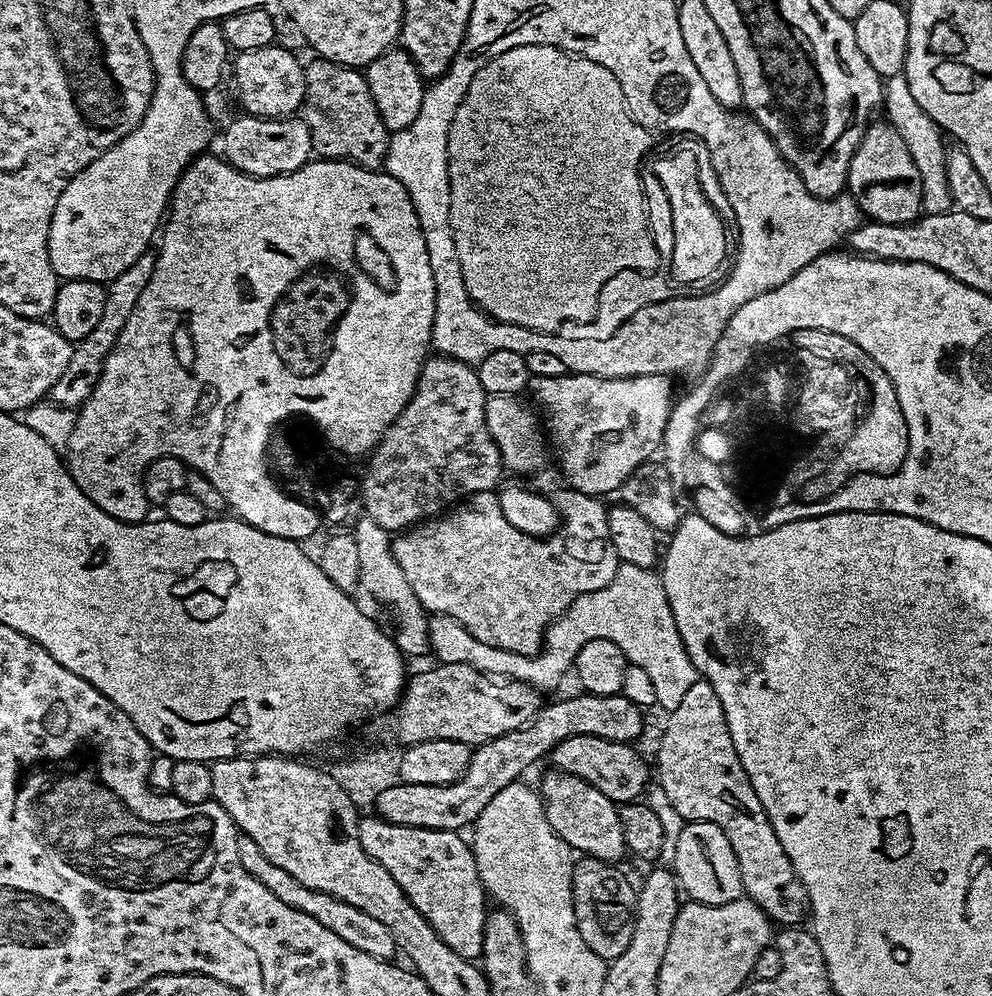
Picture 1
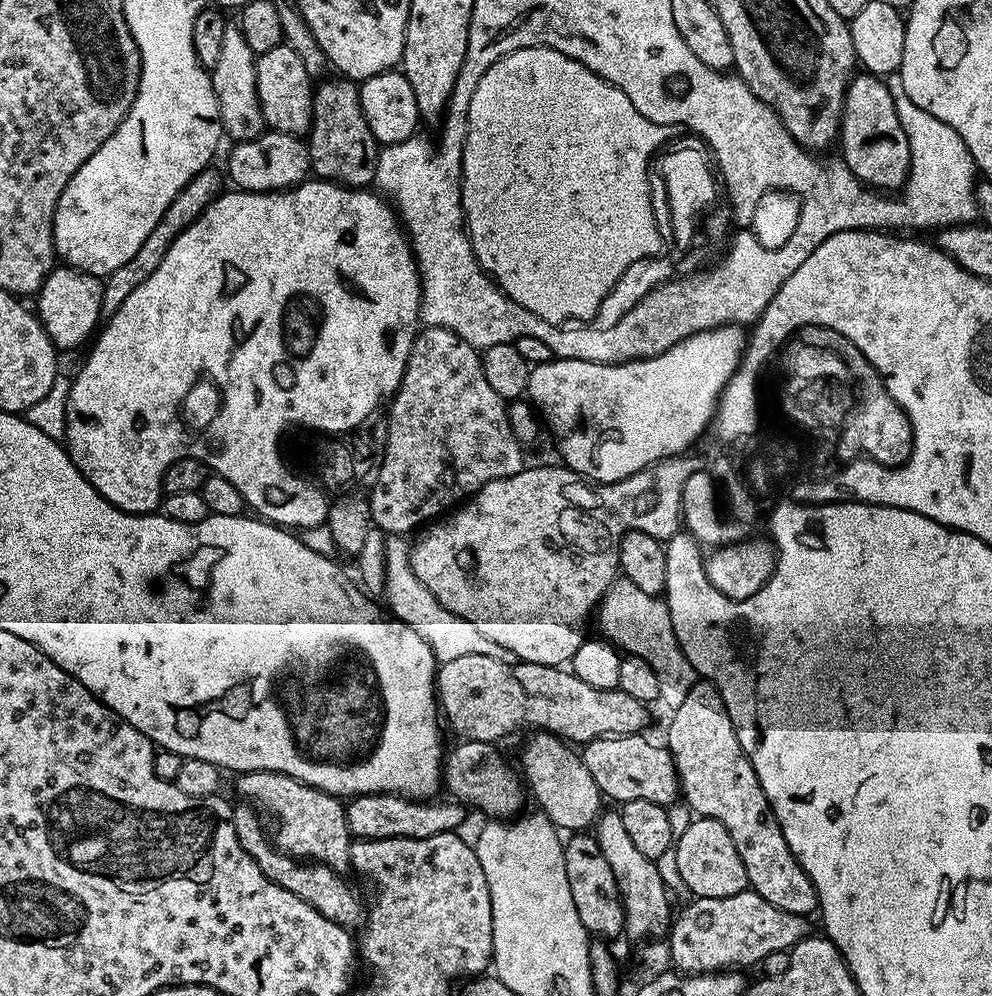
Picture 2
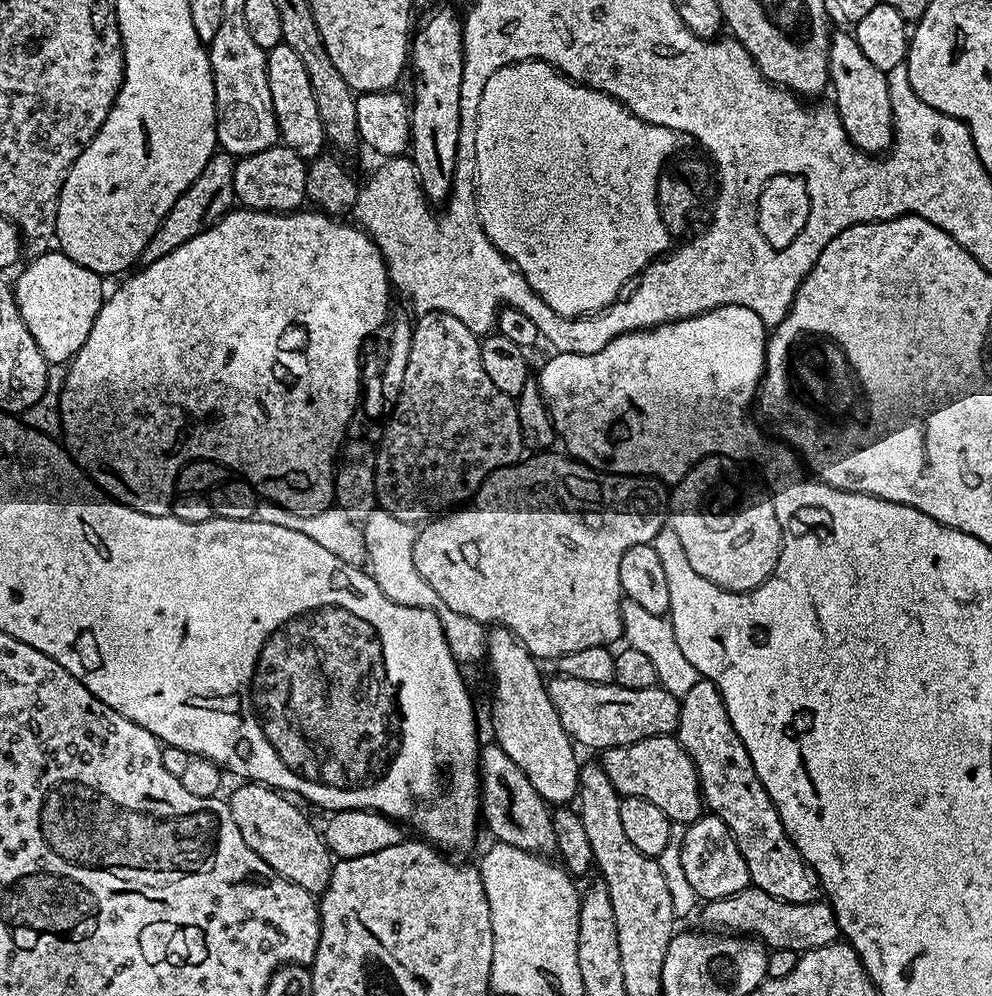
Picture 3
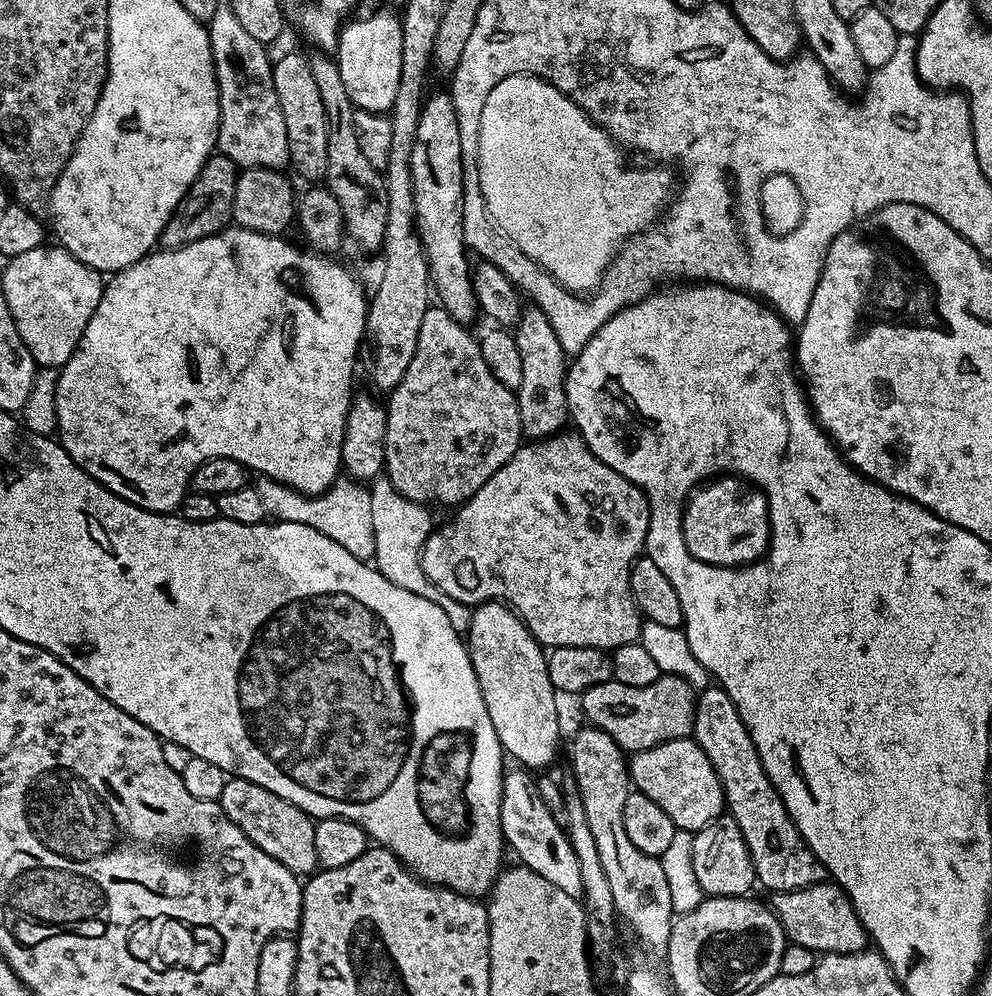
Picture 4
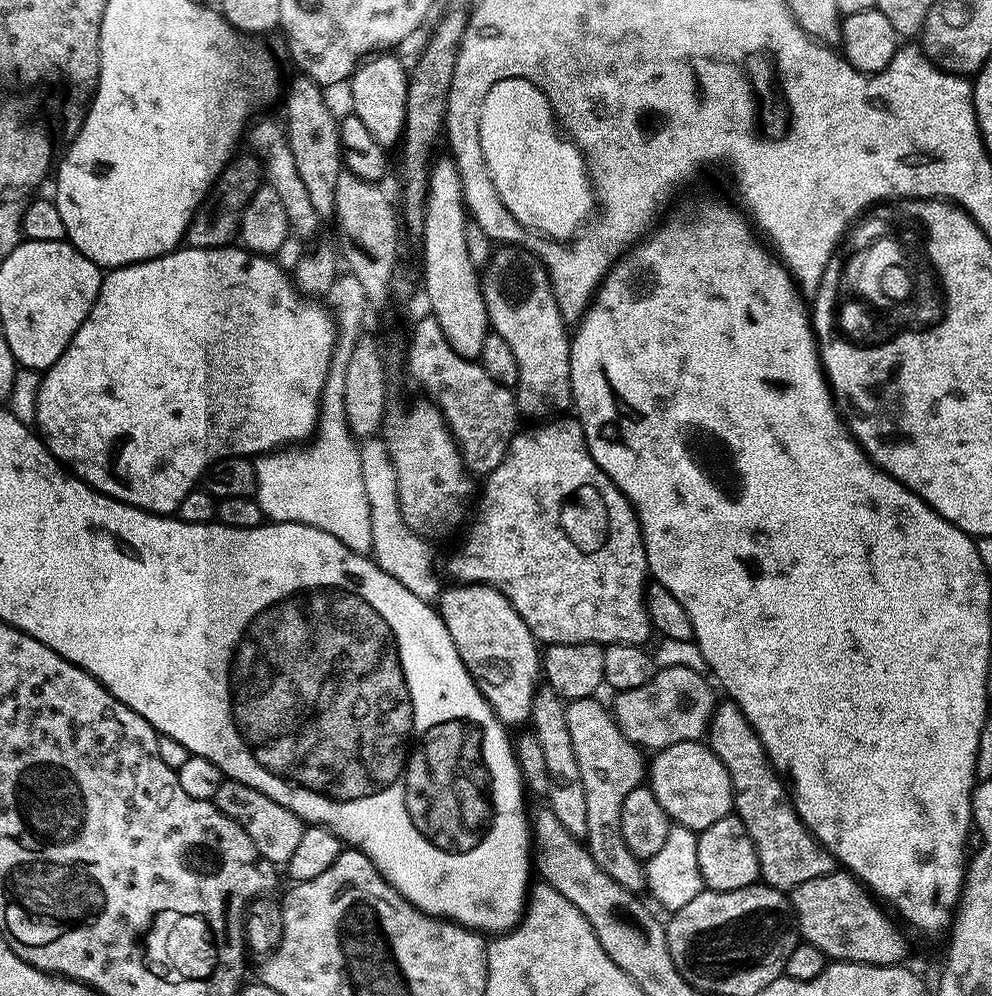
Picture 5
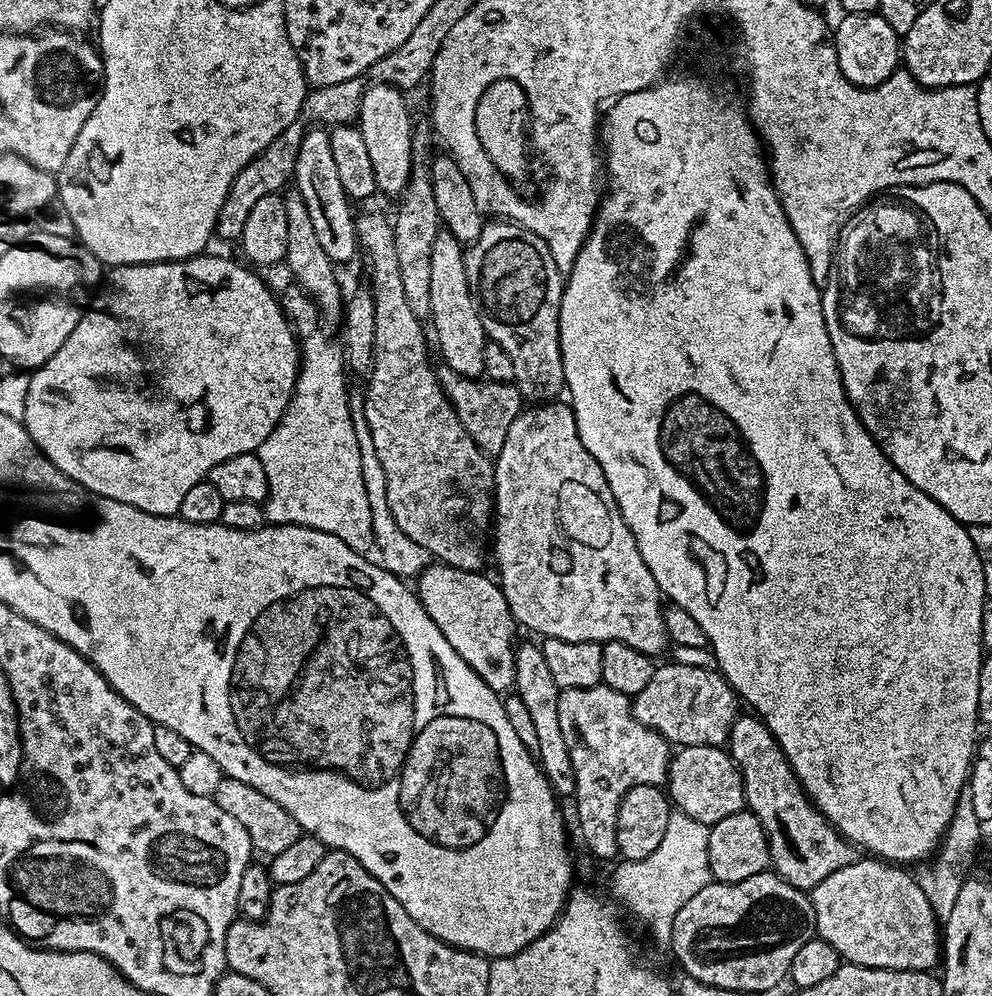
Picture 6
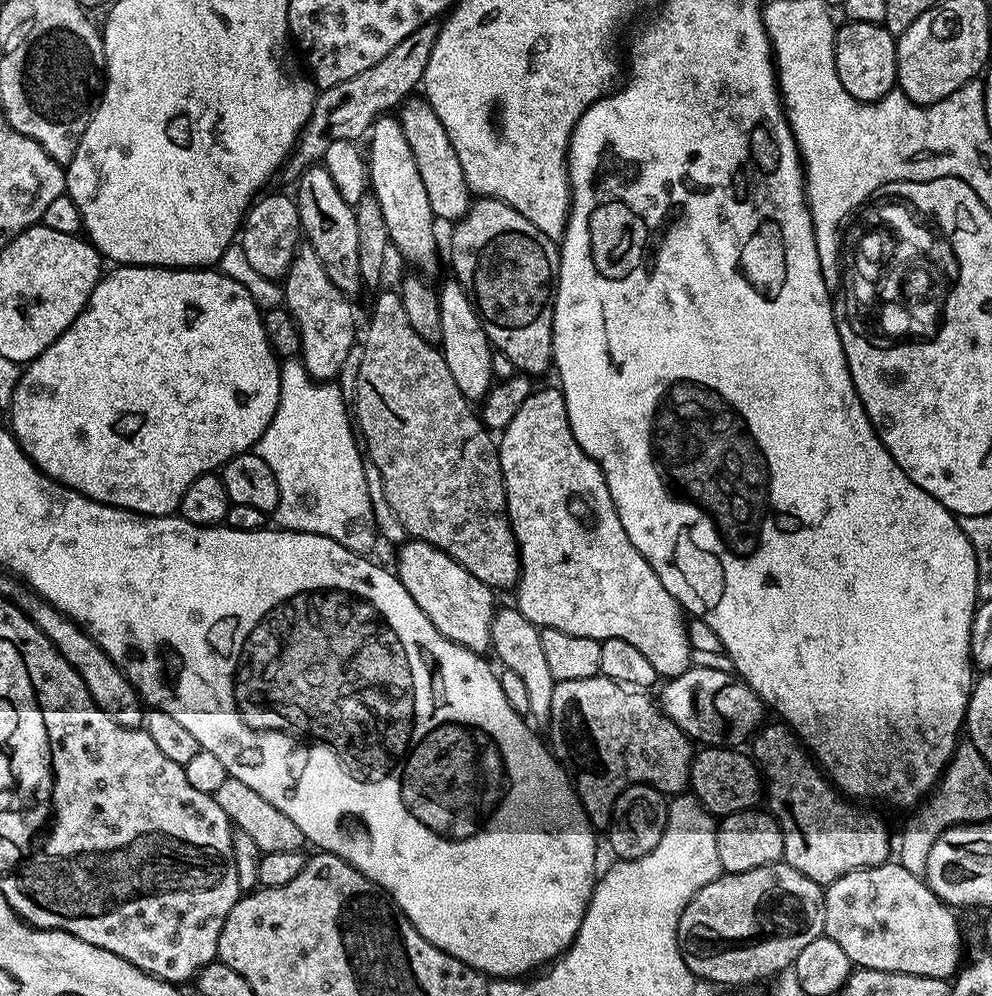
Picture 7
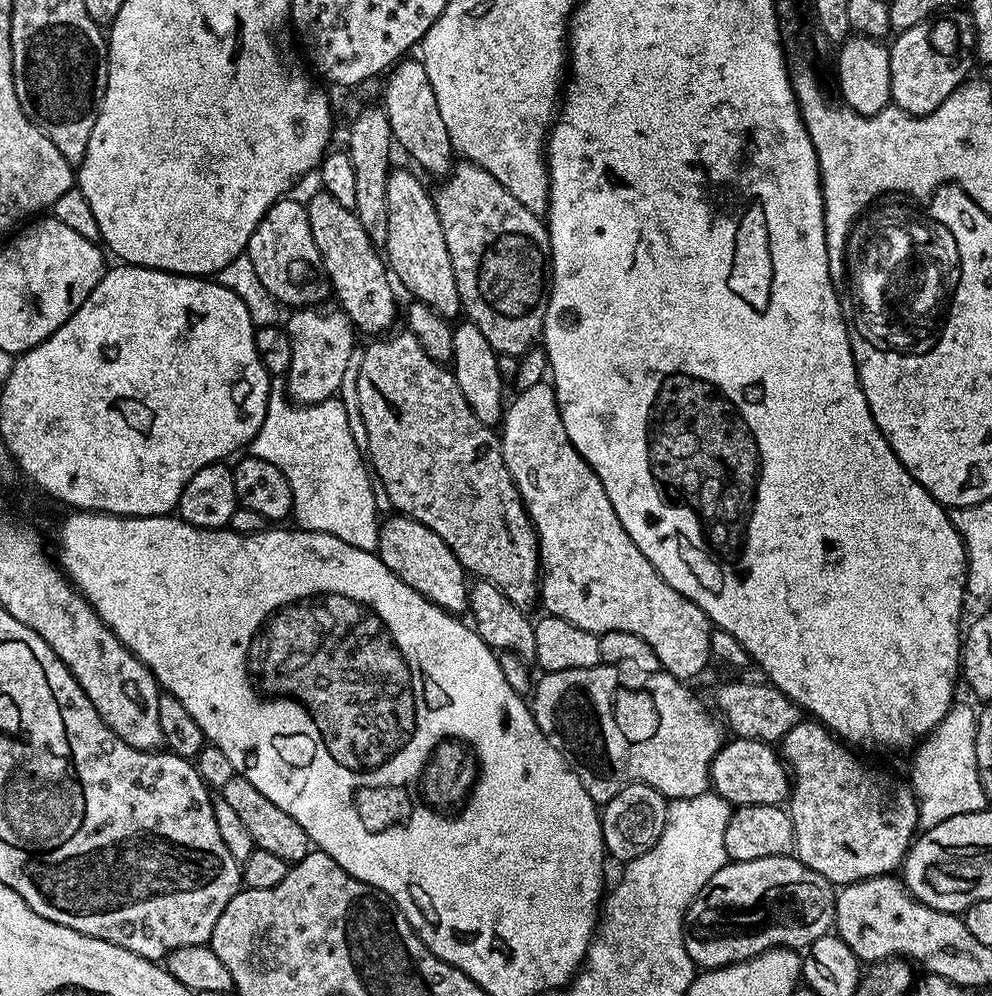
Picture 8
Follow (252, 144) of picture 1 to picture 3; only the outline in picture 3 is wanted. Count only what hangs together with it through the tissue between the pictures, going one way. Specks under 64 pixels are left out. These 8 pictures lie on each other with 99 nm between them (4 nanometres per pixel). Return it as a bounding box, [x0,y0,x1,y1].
[234,143,308,212]

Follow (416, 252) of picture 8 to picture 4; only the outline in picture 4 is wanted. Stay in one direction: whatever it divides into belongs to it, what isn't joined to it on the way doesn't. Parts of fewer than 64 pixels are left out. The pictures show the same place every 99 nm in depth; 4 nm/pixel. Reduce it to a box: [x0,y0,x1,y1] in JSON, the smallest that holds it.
[334,12,402,113]

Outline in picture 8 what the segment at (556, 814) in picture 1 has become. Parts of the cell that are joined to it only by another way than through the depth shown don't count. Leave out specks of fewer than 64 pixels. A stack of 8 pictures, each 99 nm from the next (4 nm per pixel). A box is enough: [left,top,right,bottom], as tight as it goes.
[376,514,470,613]

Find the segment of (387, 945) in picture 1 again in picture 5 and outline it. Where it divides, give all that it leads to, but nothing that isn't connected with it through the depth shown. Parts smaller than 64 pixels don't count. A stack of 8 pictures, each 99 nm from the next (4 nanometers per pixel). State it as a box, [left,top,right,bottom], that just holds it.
[214,778,306,865]

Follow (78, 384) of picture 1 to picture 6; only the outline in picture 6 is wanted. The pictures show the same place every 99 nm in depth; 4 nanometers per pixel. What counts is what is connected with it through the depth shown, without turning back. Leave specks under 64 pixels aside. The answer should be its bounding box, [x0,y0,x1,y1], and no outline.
[215,79,365,241]

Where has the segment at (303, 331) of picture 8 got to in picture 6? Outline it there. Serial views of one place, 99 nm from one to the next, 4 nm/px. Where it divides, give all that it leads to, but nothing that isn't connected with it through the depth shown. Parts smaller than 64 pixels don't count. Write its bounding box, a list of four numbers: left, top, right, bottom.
[284,188,345,321]

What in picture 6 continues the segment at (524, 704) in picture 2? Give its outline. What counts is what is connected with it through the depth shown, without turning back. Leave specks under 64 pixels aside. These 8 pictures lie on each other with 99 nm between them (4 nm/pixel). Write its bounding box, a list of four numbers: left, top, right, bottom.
[631,662,738,748]

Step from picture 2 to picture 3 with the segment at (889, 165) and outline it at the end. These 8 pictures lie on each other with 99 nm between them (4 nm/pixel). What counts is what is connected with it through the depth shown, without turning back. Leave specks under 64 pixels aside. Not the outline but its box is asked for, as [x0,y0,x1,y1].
[828,31,894,154]

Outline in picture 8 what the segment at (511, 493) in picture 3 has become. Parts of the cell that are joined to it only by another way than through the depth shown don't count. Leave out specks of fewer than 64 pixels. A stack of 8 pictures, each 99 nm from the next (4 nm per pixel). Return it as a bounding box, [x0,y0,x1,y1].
[498,382,714,682]

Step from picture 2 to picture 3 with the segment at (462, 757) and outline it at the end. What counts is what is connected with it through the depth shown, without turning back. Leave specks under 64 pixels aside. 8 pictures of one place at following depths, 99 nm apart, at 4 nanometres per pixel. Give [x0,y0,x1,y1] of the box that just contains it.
[480,742,555,854]

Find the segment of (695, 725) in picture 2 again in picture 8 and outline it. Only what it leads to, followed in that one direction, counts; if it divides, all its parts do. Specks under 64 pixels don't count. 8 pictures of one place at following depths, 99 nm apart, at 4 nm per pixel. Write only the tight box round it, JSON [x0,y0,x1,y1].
[778,718,920,886]

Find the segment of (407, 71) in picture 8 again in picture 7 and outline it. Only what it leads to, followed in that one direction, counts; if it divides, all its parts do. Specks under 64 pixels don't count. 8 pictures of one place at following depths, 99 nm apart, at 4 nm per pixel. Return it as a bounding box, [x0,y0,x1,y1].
[398,98,474,222]

